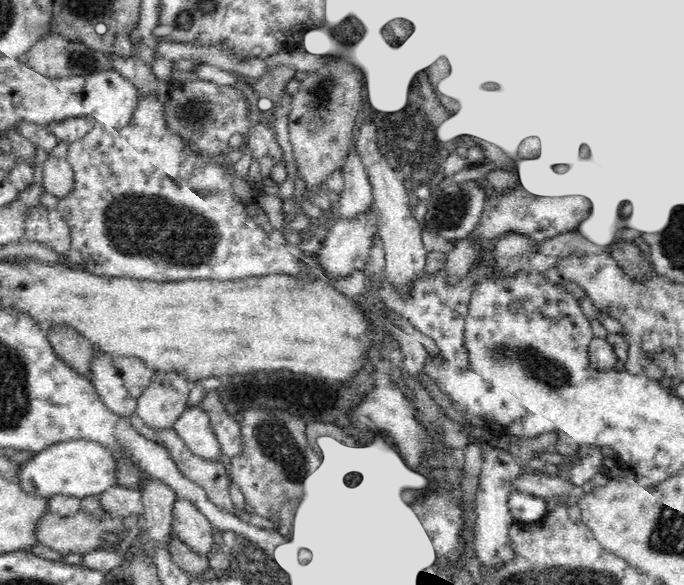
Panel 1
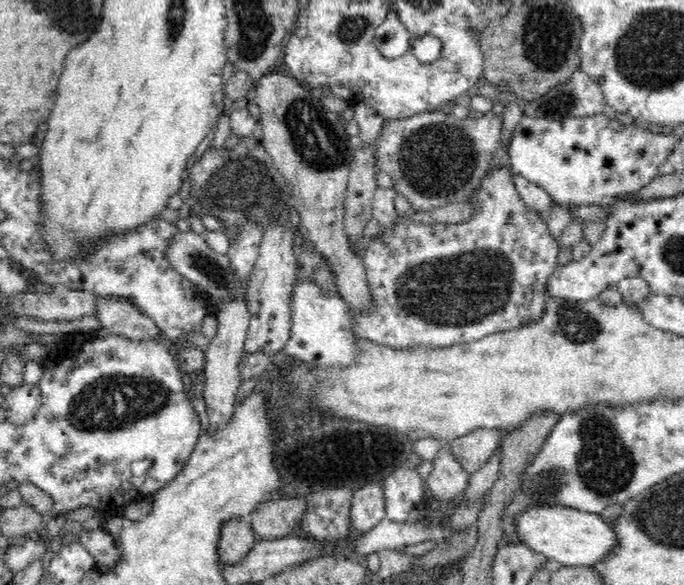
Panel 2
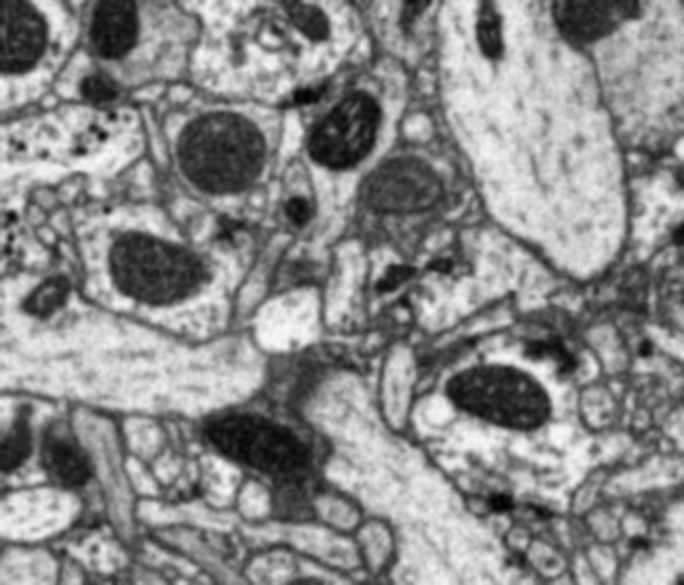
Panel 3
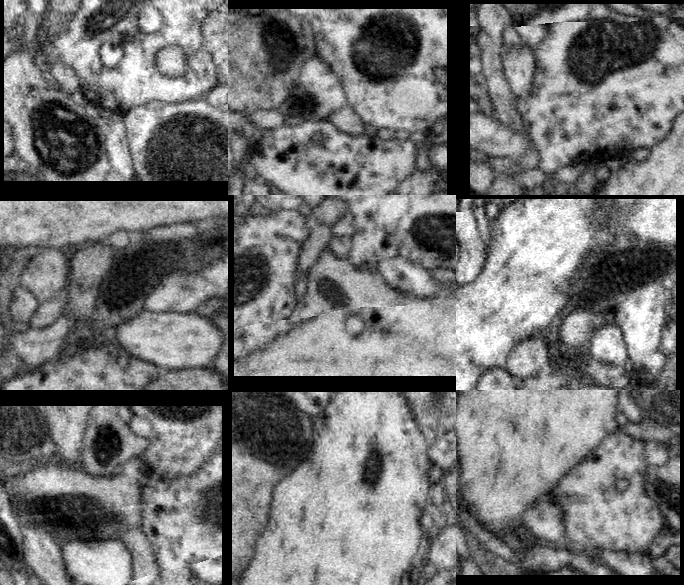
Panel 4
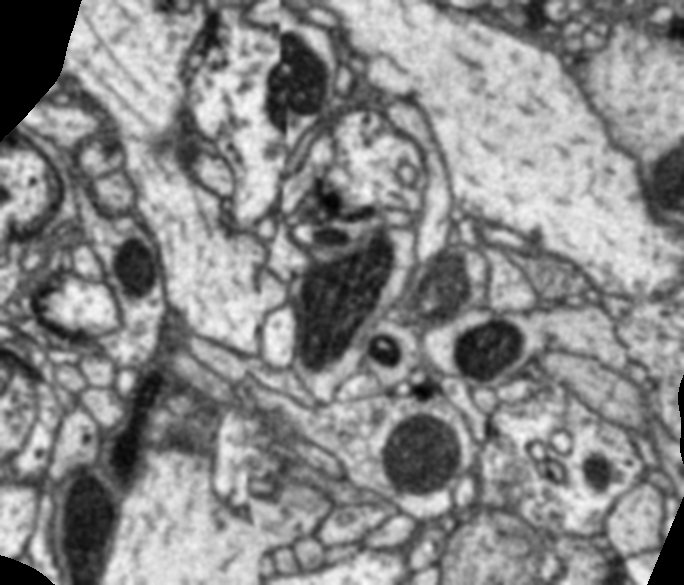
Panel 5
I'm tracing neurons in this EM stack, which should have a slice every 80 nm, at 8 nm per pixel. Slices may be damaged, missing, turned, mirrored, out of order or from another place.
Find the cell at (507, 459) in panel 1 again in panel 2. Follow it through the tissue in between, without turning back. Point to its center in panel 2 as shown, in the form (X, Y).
(100, 545)

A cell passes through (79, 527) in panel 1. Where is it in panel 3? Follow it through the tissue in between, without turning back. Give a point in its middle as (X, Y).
(26, 570)

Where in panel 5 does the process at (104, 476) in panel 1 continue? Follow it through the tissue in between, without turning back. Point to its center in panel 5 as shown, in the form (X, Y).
(0, 532)

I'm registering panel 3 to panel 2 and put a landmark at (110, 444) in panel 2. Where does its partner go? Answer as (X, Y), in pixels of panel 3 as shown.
(505, 437)

